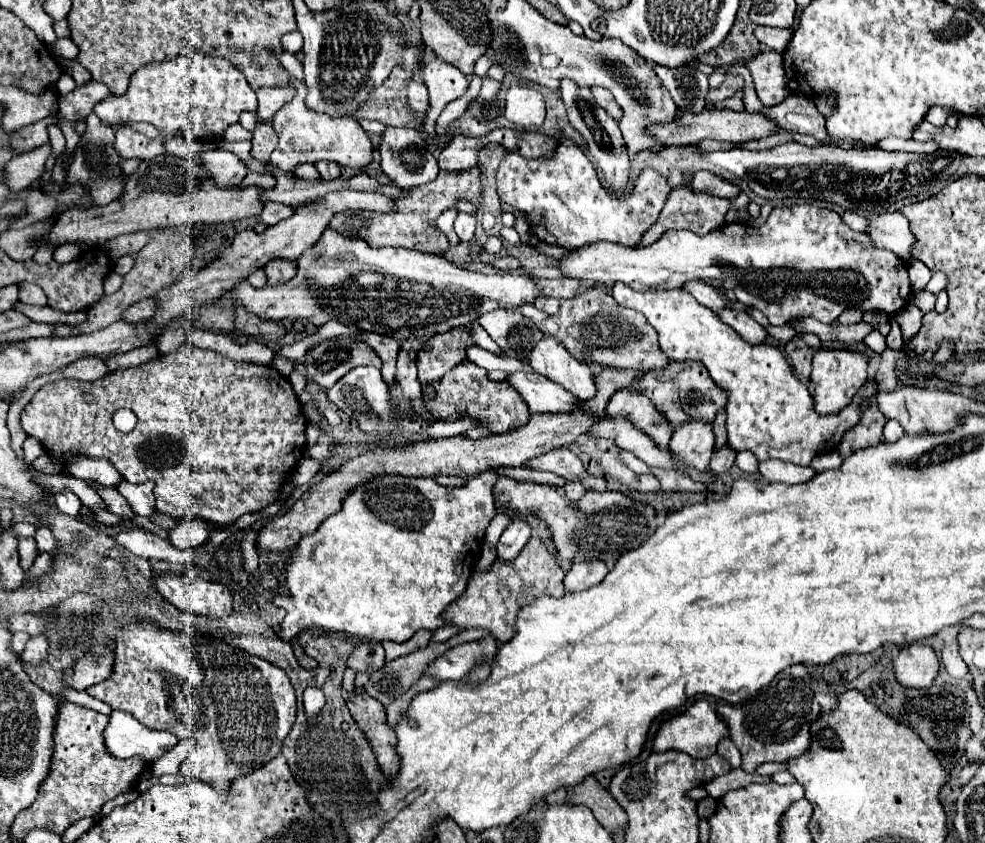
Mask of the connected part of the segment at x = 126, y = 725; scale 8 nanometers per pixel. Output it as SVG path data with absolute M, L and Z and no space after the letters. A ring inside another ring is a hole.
M113 711L103 731L107 751L117 759L129 759L141 755L149 763L177 745L177 737L167 731L149 729L139 723L131 713Z

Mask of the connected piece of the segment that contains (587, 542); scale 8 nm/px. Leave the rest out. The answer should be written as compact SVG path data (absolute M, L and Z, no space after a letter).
M499 477L495 483L495 501L519 515L537 515L543 519L553 533L557 545L557 555L561 559L573 561L575 555L581 559L601 559L613 565L623 553L645 543L657 529L655 509L647 503L633 501L621 491L585 491L579 507L575 507L565 493L551 485L539 483L521 483L509 477Z

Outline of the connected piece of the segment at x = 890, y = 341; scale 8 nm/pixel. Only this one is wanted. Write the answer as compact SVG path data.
M893 321L893 331L886 336L886 344L889 349L901 349L901 331L899 331L899 323Z

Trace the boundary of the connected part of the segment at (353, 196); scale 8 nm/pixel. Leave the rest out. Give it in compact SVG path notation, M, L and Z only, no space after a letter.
M345 189L345 191L327 193L317 205L299 207L293 213L293 217L289 217L283 223L277 223L273 227L267 227L267 231L263 235L257 235L255 231L241 231L235 235L233 243L219 255L219 259L213 259L211 263L207 263L195 275L187 275L187 277L175 281L171 287L165 287L157 292L153 296L157 300L157 313L163 311L163 323L169 323L171 319L183 315L185 311L189 311L193 307L207 305L215 299L221 299L225 291L229 291L233 285L245 281L251 271L265 267L265 263L275 257L299 259L309 247L313 247L319 241L331 215L347 211L347 209L353 209L353 211L367 209L367 211L387 213L387 211L395 211L395 203L393 203L393 199L389 199L381 193L363 193L363 191Z

